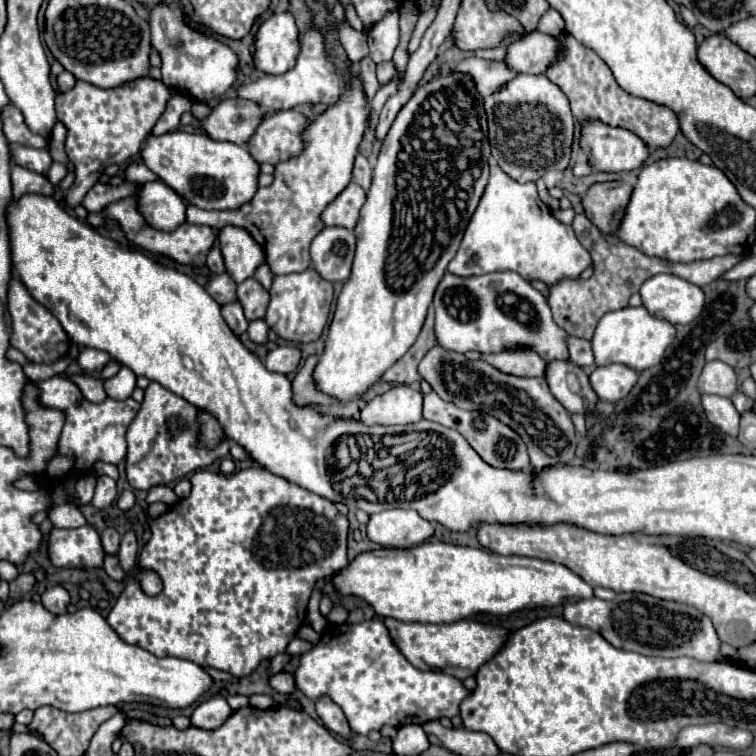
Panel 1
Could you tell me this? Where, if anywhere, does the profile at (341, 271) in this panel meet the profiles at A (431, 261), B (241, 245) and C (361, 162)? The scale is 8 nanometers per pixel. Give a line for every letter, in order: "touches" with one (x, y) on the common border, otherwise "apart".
A: touches (353, 258)
B: apart
C: apart

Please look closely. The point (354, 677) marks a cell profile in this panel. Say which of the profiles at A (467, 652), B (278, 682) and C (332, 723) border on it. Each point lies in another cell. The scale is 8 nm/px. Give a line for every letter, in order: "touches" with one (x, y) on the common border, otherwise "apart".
A: touches (410, 661)
B: touches (294, 681)
C: touches (338, 706)

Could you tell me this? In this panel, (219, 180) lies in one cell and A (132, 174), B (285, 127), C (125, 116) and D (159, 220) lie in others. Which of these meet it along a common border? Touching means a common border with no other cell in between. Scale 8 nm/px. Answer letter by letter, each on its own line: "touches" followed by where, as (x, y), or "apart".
A: touches (150, 169)
B: touches (252, 155)
C: touches (143, 143)
D: touches (172, 189)

